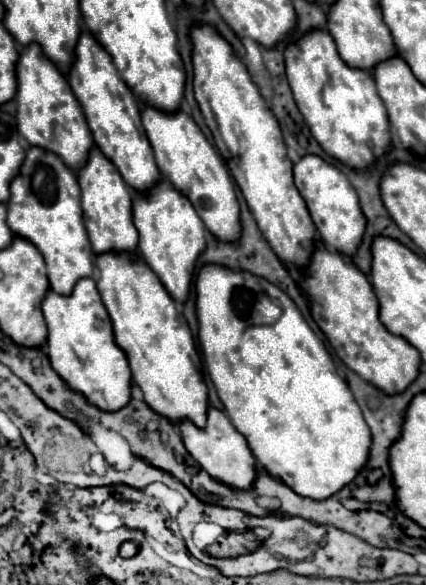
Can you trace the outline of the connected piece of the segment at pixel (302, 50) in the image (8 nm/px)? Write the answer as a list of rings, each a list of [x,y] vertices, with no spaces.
[[[325,29],[307,31],[303,37],[299,37],[297,41],[293,41],[285,47],[283,57],[285,57],[287,81],[291,85],[295,103],[297,103],[299,111],[303,113],[313,137],[319,141],[319,145],[323,147],[323,151],[327,155],[339,159],[341,163],[345,163],[353,169],[365,169],[367,165],[371,165],[379,155],[383,155],[389,149],[389,143],[391,143],[389,121],[387,121],[387,113],[383,109],[383,101],[379,101],[371,73],[365,69],[349,67],[339,57],[335,41],[329,35],[329,31],[325,31]]]

